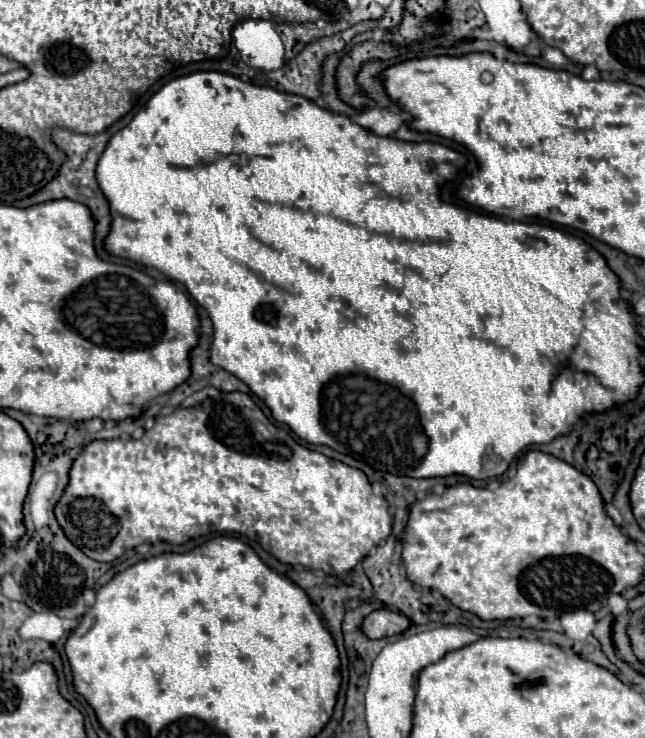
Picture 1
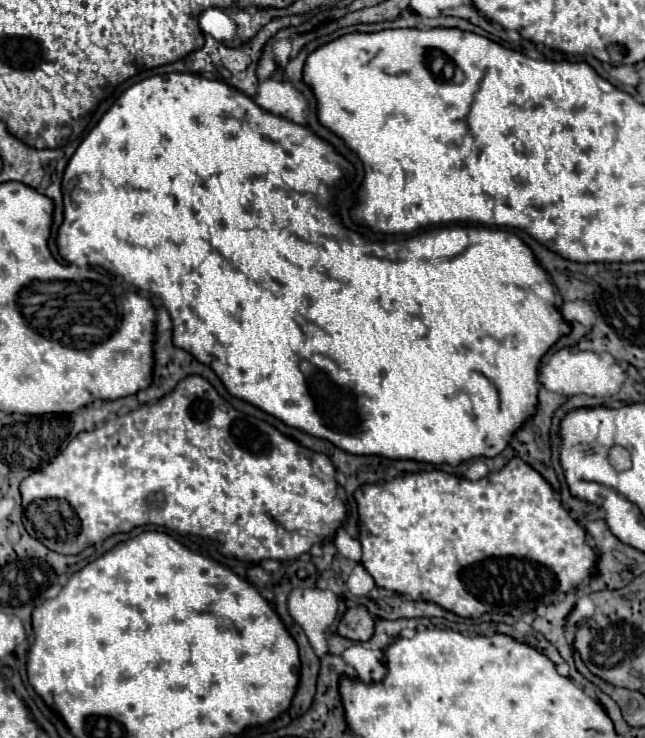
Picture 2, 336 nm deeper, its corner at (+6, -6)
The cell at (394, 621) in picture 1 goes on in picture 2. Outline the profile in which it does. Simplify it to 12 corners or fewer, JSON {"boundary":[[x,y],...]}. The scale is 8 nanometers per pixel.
{"boundary":[[365,606],[347,608],[337,632],[365,642],[373,636],[375,620]]}

